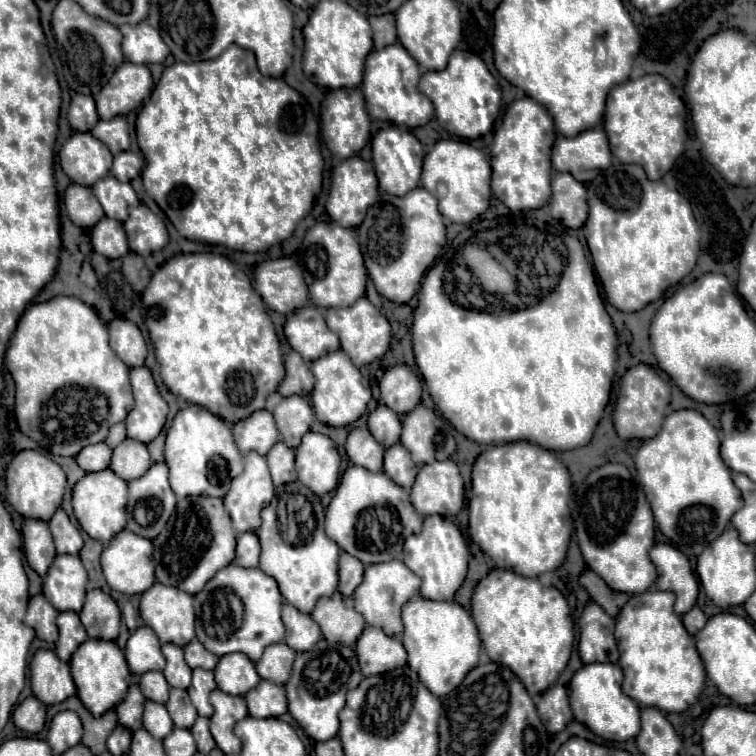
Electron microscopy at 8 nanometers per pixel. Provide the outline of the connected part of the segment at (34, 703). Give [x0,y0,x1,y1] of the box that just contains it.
[12,696,46,734]

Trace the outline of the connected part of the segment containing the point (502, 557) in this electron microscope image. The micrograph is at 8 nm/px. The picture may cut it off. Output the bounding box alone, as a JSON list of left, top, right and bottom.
[468,442,572,578]

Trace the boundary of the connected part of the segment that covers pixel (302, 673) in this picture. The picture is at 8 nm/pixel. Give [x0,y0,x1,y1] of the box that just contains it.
[286,638,362,740]

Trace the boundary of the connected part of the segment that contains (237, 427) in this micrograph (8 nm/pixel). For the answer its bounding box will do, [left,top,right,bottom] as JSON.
[234,410,278,456]

